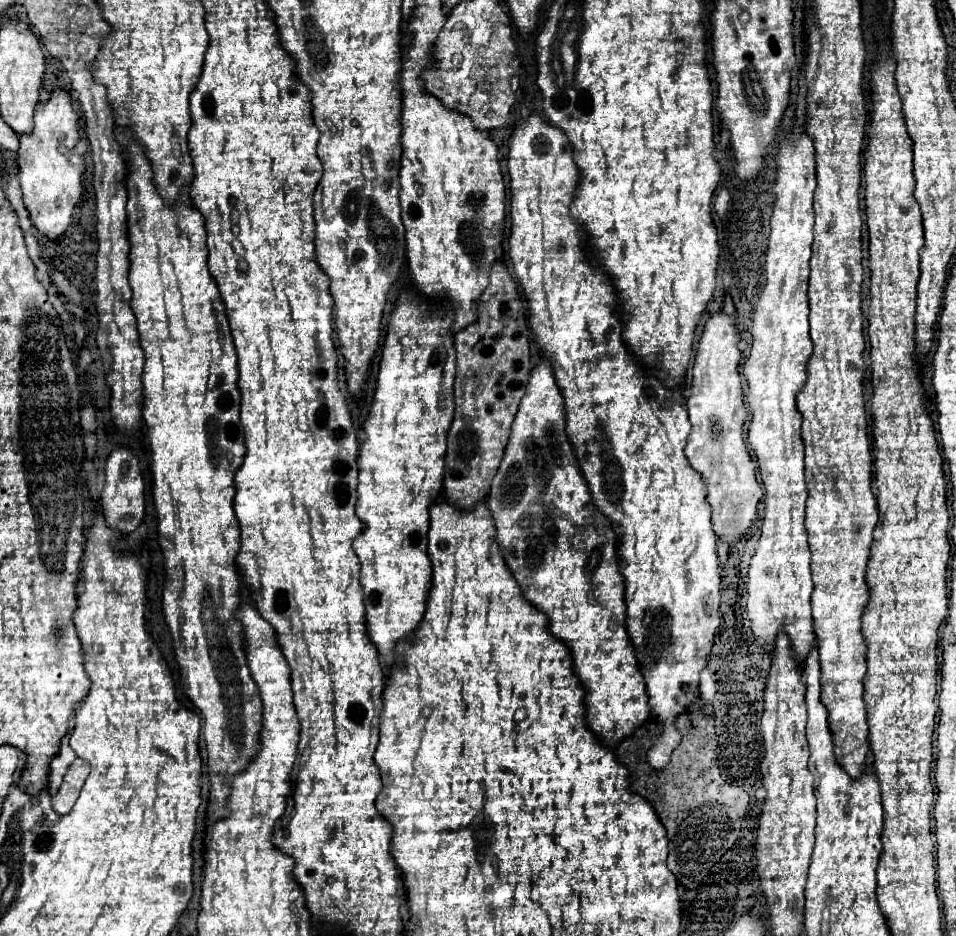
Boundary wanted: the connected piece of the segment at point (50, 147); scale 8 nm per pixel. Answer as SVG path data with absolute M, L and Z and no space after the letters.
M56 89L44 105L38 103L34 113L34 131L28 137L20 137L18 179L24 207L30 213L32 225L48 241L56 241L64 235L72 221L72 211L82 195L84 159L74 153L74 145L78 141L78 113L72 109L68 93L62 89Z

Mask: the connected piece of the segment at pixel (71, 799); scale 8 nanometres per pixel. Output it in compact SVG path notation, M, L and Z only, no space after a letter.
M76 759L68 767L68 773L64 775L64 783L62 783L58 795L52 797L52 807L58 815L66 815L72 811L88 773L90 773L90 763L84 759Z

